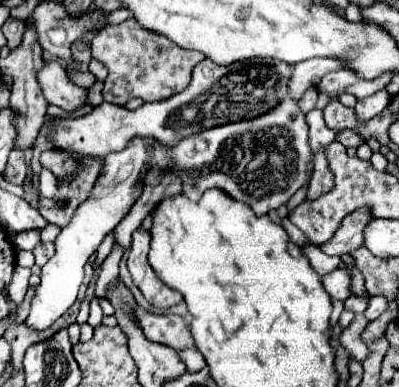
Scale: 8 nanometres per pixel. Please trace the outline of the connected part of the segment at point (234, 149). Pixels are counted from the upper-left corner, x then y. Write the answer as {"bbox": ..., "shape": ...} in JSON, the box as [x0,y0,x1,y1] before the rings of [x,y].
{"bbox":[25,58,345,332],"shape":[[[333,58],[303,60],[303,62],[293,66],[293,72],[291,72],[291,78],[289,78],[289,84],[287,84],[289,90],[281,98],[281,102],[273,110],[269,110],[269,112],[265,112],[257,118],[231,122],[231,124],[217,126],[217,128],[211,128],[211,130],[201,130],[197,134],[181,138],[175,146],[163,146],[153,138],[135,136],[123,150],[107,154],[105,160],[103,160],[103,170],[101,170],[99,178],[95,180],[95,186],[93,186],[89,198],[79,204],[79,208],[75,210],[75,216],[71,218],[71,222],[65,228],[61,228],[61,232],[55,240],[55,254],[41,268],[41,282],[35,288],[35,294],[33,294],[33,300],[31,300],[31,310],[29,310],[29,316],[25,320],[29,330],[41,332],[41,330],[51,328],[75,304],[79,286],[83,282],[83,266],[97,252],[103,238],[109,232],[115,230],[115,226],[125,218],[125,214],[131,210],[131,206],[139,200],[139,196],[143,192],[143,186],[145,186],[145,174],[151,172],[153,168],[161,168],[163,172],[173,172],[183,184],[181,194],[185,194],[189,200],[199,200],[205,190],[217,188],[217,190],[225,192],[227,196],[231,196],[233,200],[251,206],[257,216],[263,216],[263,214],[267,214],[271,210],[277,210],[279,206],[287,204],[299,188],[309,184],[309,178],[311,178],[309,126],[305,122],[305,114],[299,108],[299,100],[303,98],[305,90],[315,86],[327,72],[335,72],[335,70],[343,70],[343,68],[345,66],[339,66],[339,62],[335,62]]]}

